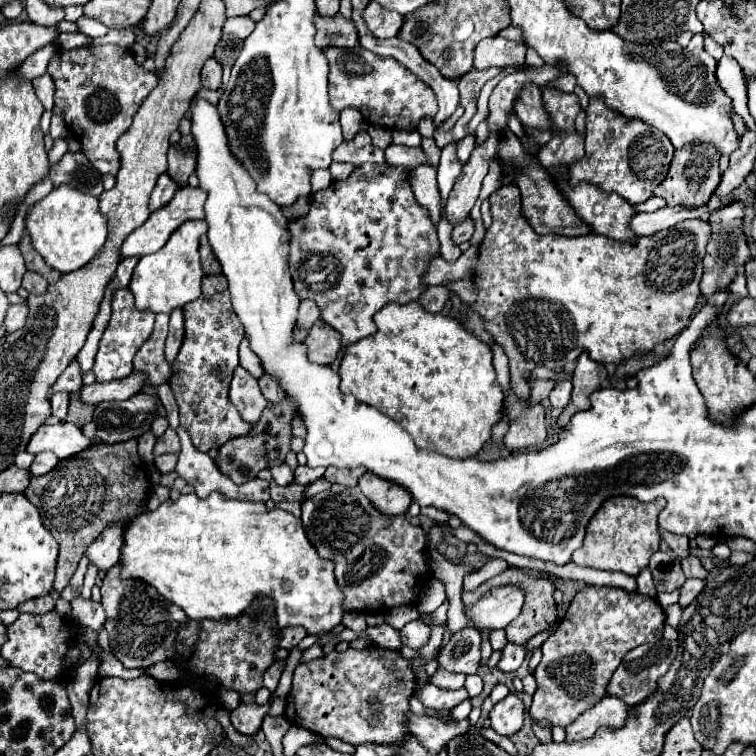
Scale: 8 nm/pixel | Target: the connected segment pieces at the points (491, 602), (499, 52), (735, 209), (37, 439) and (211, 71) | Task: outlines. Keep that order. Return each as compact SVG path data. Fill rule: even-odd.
M496 587L480 597L472 607L464 607L466 617L476 629L504 629L512 619L520 615L524 595L520 587Z
M490 37L482 39L474 51L474 67L476 69L488 69L488 67L510 67L518 65L522 67L526 59L526 45L516 43L502 37Z
M734 201L726 207L714 211L708 219L708 223L712 227L712 235L710 235L710 243L706 247L704 277L702 277L702 283L700 283L704 299L710 299L712 291L718 291L718 287L728 289L730 281L736 277L738 271L742 271L744 263L750 259L750 249L746 245L746 235L742 231L742 217L744 217L744 205Z
M58 423L58 425L42 425L28 443L28 453L42 453L52 451L60 459L70 459L90 447L94 447L98 441L88 439L82 429L74 423Z
M208 59L202 69L202 87L218 91L222 83L222 67L216 59Z

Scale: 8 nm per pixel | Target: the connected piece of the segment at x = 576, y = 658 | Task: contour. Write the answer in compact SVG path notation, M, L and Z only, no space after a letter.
M584 587L568 607L566 617L560 621L556 631L544 641L542 661L534 671L538 691L532 697L530 717L534 721L548 721L552 725L566 727L584 711L594 707L606 695L606 683L610 675L616 671L618 663L622 663L624 655L642 643L656 643L662 639L664 631L664 611L656 603L640 593L628 593L618 587Z

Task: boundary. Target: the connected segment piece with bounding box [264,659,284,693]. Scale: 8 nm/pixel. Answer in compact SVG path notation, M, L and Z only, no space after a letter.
M280 659L276 661L274 667L270 667L270 671L266 671L266 675L264 675L264 687L266 687L270 693L276 691L282 671L284 671L284 661L280 661Z

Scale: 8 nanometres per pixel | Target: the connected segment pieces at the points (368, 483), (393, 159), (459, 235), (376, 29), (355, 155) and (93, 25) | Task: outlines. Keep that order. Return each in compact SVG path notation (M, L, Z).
M364 473L358 487L370 499L370 503L388 517L404 515L412 503L410 495L402 491L402 487L394 487L394 483L386 483L386 479L378 479L376 475Z
M390 145L386 149L386 161L390 165L422 165L426 163L424 151L414 149L414 147L404 147L404 145Z
M466 219L466 223L460 223L460 225L454 227L454 231L452 231L452 241L454 241L454 245L460 245L460 243L464 243L464 241L470 241L472 233L474 233L474 221L472 221L472 219Z
M370 1L370 5L366 7L364 17L368 19L368 29L372 31L374 37L378 39L390 39L390 37L398 37L400 27L404 23L404 17L400 13L394 11L386 11L382 7L378 7L378 3Z
M360 131L350 141L344 141L332 153L332 159L338 163L352 163L360 167L360 163L382 163L384 151L372 145L372 139L366 131Z
M85 16L80 17L80 19L76 21L76 24L80 32L91 38L103 37L109 31L109 28L100 21Z

